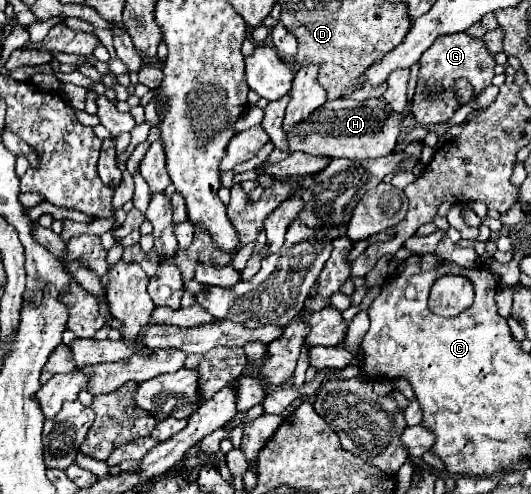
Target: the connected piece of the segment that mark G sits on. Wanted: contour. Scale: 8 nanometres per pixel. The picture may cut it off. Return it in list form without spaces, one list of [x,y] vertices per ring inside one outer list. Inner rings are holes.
[[[464,32],[456,36],[440,36],[420,58],[420,72],[416,82],[416,92],[412,98],[412,114],[420,124],[438,124],[448,122],[456,110],[462,106],[452,92],[456,80],[468,80],[474,88],[474,100],[478,94],[492,84],[494,78],[494,56],[488,54],[480,38],[470,38]]]

